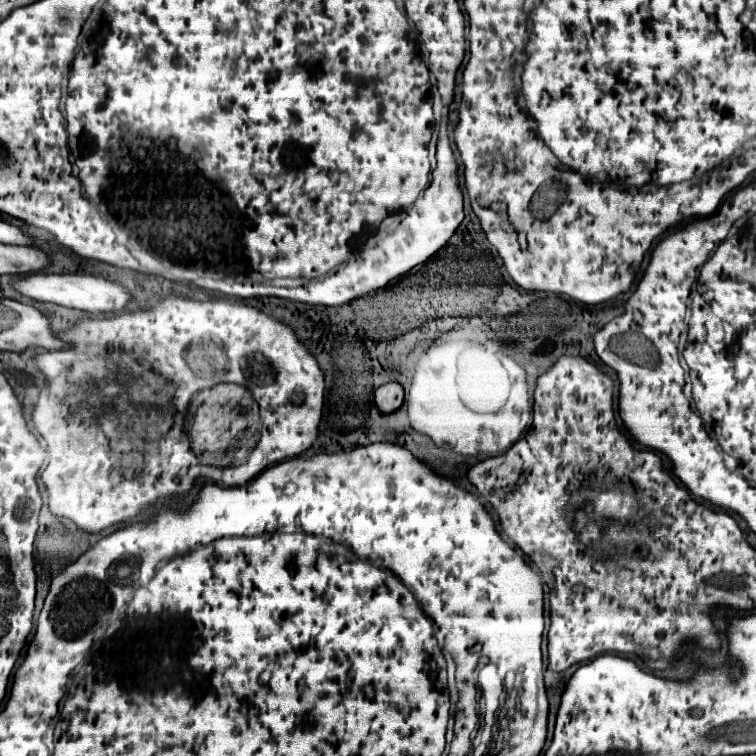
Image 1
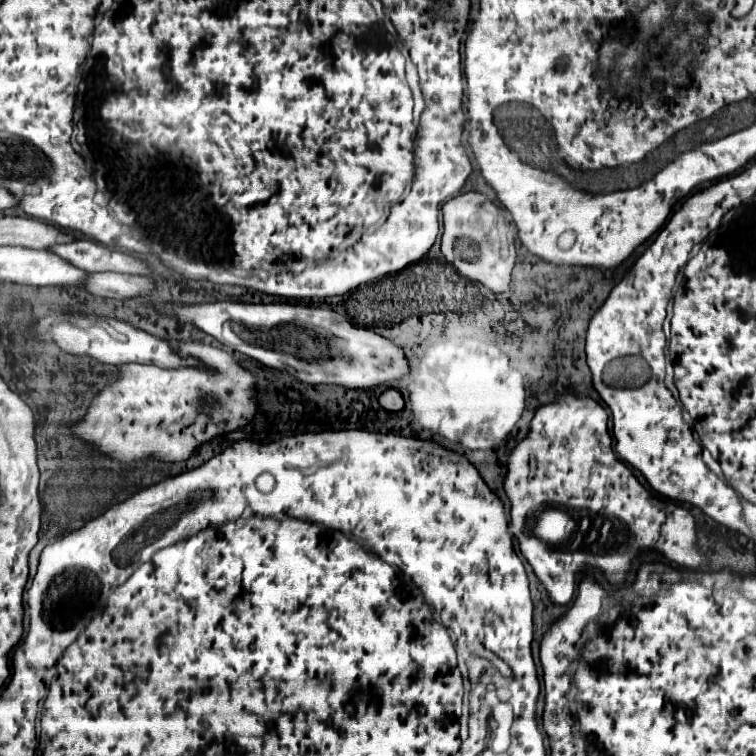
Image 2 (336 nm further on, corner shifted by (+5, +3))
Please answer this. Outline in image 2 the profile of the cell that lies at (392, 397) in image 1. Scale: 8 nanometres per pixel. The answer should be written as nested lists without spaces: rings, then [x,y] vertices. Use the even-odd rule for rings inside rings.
[[[387,389],[379,395],[379,405],[385,409],[385,411],[401,411],[403,409],[403,397],[397,389]]]

